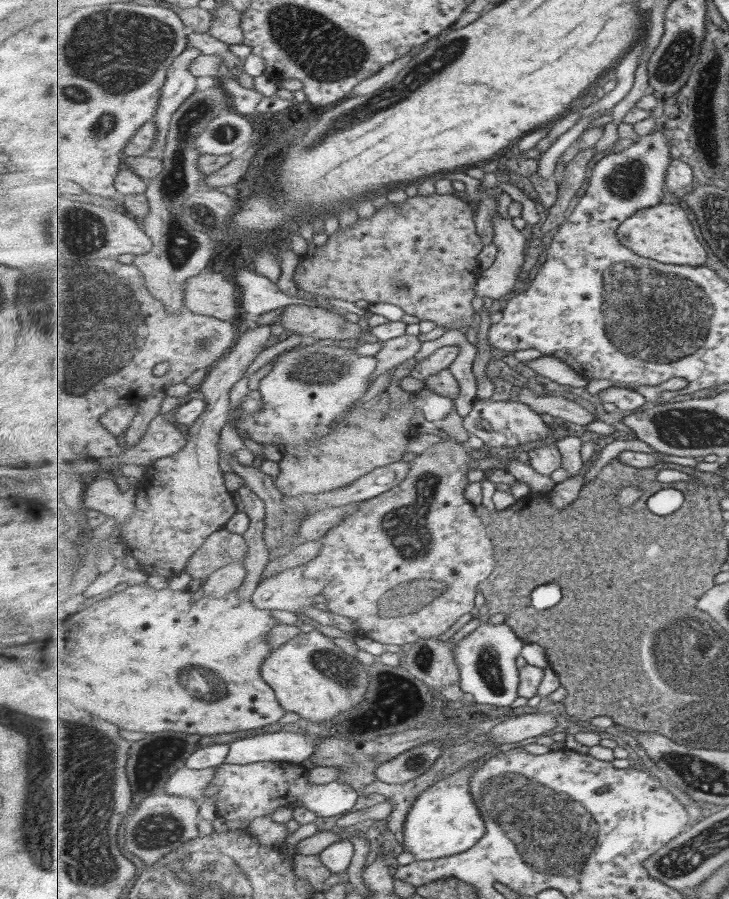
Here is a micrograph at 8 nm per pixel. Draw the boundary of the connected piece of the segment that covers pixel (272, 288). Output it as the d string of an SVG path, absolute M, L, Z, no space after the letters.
M244 268L232 271L232 277L238 280L243 292L242 308L250 318L292 304L319 306L316 300L304 300L298 298L298 296L288 296L286 292L282 292L278 288L278 284L274 280L261 275L257 271L250 271Z

